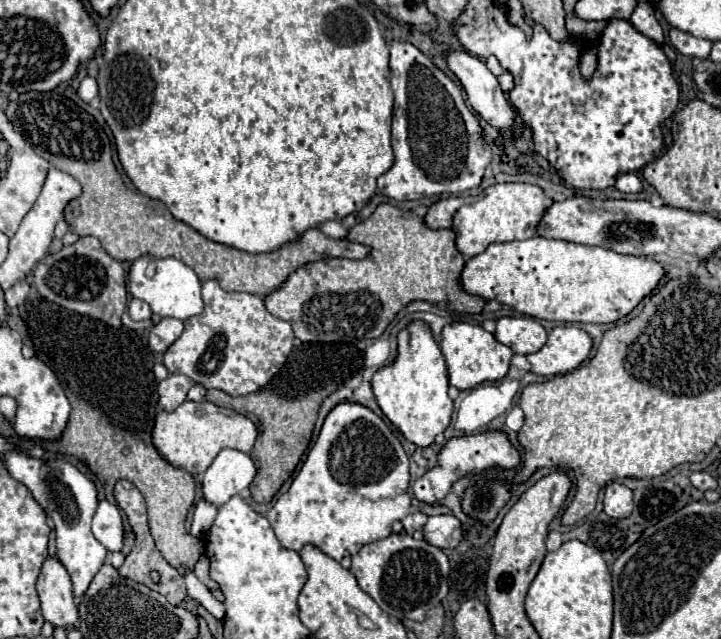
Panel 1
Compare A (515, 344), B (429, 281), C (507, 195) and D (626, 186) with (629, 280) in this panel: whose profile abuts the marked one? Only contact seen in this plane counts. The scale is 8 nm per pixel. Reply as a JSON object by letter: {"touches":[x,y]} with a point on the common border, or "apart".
{"A":{"touches":[529,316]},"B":{"touches":[463,288]},"C":{"touches":[500,242]},"D":"apart"}

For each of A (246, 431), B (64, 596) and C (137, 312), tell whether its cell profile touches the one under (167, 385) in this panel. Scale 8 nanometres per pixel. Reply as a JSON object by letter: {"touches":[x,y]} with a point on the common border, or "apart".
{"A":{"touches":[173,409]},"B":"apart","C":"apart"}

